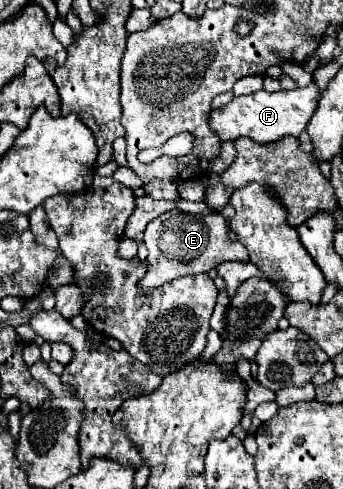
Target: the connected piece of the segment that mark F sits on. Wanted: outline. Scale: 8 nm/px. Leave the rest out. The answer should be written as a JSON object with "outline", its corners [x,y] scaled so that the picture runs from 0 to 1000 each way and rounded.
{"outline":[[[910,164],[886,180],[822,184],[822,188],[741,188],[729,196],[694,196],[647,225],[618,229],[618,266],[641,278],[641,286],[688,286],[700,278],[735,282],[746,294],[793,294],[834,278],[869,282],[892,262],[898,241],[921,229],[927,217],[927,172]]]}

